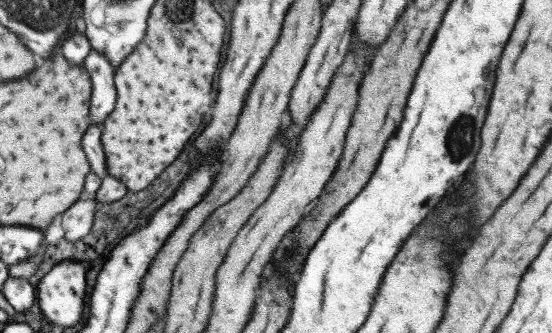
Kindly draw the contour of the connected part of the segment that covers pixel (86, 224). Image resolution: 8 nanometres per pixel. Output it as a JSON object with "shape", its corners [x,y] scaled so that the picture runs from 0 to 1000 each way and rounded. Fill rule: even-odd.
{"shape":[[[145,595],[114,643],[111,679],[118,694],[116,709],[130,727],[149,721],[170,679],[178,622],[174,595],[159,601]]]}

